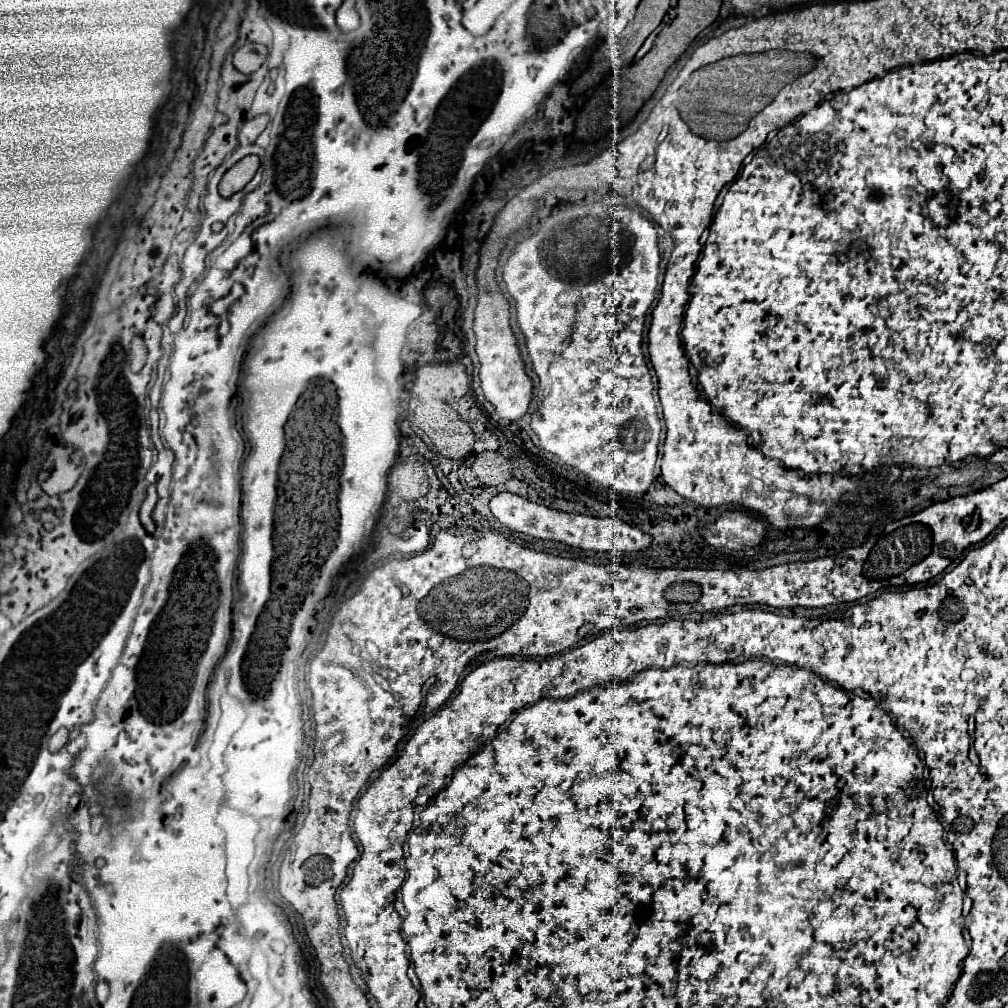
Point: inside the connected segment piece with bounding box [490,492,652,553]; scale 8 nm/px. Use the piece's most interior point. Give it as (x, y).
(605, 535)

